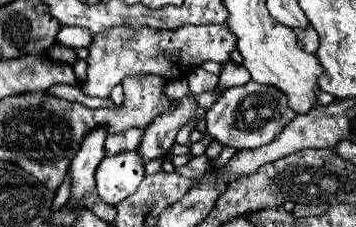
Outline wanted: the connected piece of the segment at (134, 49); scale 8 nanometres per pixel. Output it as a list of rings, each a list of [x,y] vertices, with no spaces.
[[[226,24],[182,26],[176,30],[154,30],[146,26],[134,30],[130,26],[114,26],[100,34],[94,34],[92,44],[88,46],[90,50],[86,58],[88,76],[82,84],[82,90],[88,96],[108,98],[112,88],[118,86],[126,76],[156,74],[164,80],[182,78],[190,68],[198,68],[206,60],[226,64],[234,48],[236,48],[236,36],[230,32]]]

